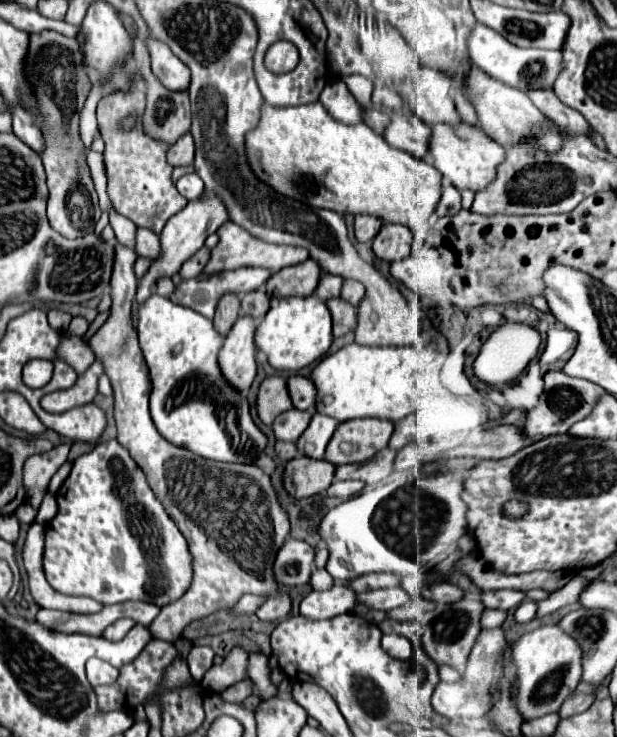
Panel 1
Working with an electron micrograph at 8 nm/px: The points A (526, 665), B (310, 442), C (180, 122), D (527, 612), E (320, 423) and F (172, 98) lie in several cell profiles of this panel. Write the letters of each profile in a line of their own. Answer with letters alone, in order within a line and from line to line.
A
B E
C F
D

